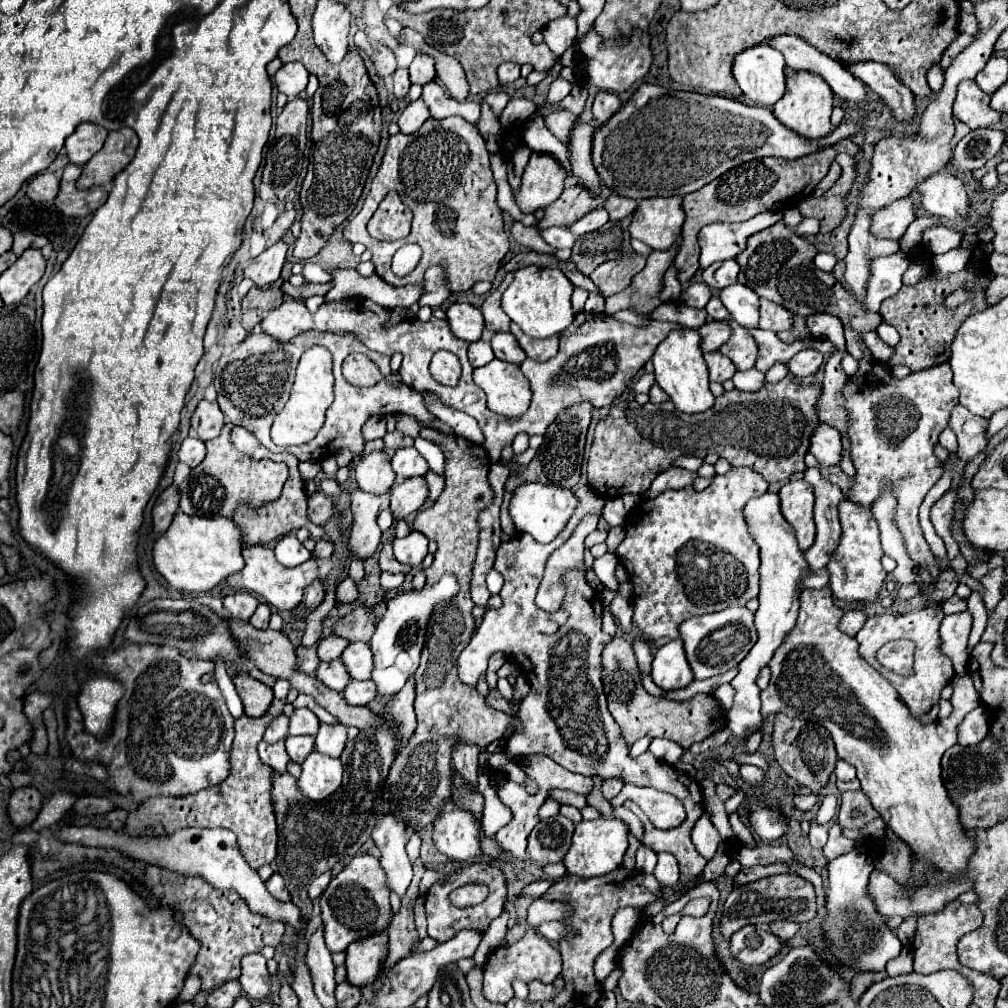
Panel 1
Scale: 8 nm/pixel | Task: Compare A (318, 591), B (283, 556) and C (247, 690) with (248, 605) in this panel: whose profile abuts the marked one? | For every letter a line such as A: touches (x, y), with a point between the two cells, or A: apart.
A: apart
B: apart
C: apart

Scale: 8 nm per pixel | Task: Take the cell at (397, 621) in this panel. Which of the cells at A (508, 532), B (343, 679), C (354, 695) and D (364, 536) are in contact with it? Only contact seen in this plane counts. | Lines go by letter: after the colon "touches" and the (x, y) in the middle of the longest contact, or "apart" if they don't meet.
A: apart
B: apart
C: touches (375, 687)
D: apart

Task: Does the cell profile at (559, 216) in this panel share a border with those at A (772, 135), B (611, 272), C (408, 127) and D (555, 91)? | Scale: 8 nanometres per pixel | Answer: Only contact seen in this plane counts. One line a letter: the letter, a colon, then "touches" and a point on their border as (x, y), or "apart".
A: touches (608, 187)
B: apart
C: apart
D: apart

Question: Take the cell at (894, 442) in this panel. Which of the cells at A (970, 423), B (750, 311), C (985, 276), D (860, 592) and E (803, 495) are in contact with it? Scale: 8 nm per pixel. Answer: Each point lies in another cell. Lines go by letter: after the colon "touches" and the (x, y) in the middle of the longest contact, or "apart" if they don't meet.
A: touches (951, 413)
B: apart
C: touches (929, 367)
D: touches (858, 505)
E: apart

